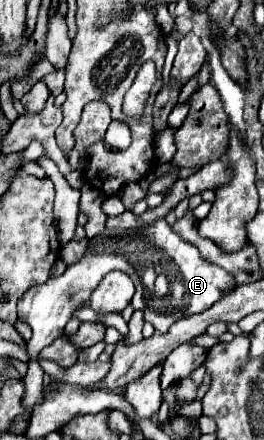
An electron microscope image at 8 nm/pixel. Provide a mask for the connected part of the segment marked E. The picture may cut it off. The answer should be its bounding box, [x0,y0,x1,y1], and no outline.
[17,219,235,411]

